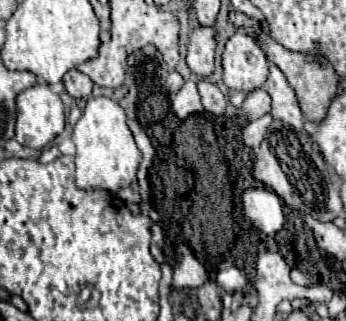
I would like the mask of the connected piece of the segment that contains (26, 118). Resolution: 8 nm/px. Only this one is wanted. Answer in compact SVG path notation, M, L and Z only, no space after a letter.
M34 85L22 91L16 99L16 141L30 149L42 149L64 131L62 99L48 85Z

